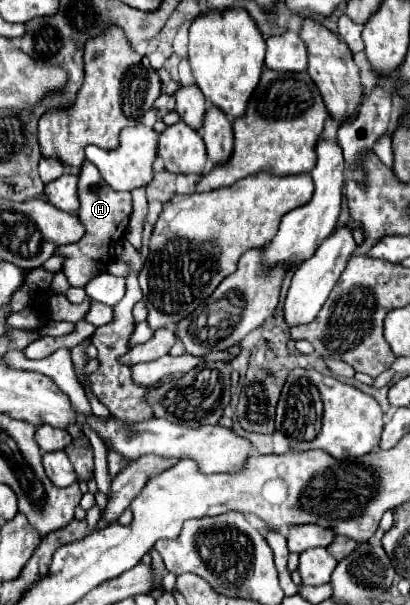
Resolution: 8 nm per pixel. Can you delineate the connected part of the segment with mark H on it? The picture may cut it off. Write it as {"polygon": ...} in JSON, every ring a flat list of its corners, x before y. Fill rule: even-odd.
{"polygon":[[83,162,77,182,77,196,79,196,79,220,85,226,85,234,75,244,65,244,57,248,55,254,63,258,63,274,67,276,71,286,85,286,93,276,99,274,107,264,116,259,115,246,124,237,129,214,131,214,131,192,117,192,111,190,109,184,103,184,99,170,91,162]]}

